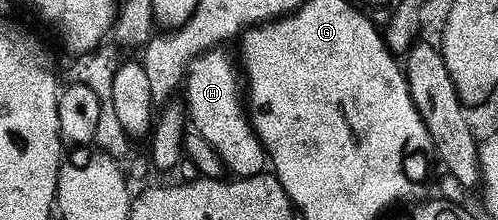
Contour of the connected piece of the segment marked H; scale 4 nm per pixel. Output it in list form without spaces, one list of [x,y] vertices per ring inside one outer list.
[[[212,50],[192,61],[190,71],[185,79],[185,91],[187,90],[185,108],[189,113],[190,123],[193,125],[193,128],[200,132],[196,133],[201,137],[203,143],[211,146],[213,150],[217,150],[217,154],[223,159],[224,165],[230,171],[232,168],[236,177],[258,176],[265,168],[265,149],[262,142],[259,141],[259,136],[254,128],[251,127],[251,121],[248,113],[245,111],[245,100],[241,95],[240,73],[237,71],[236,65],[235,68],[231,65],[230,58],[221,51],[223,50]]]

